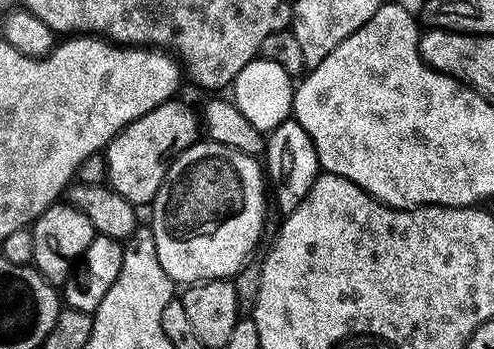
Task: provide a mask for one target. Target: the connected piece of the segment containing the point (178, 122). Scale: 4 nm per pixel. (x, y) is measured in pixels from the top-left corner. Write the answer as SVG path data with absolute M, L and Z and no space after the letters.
M172 99L144 117L124 126L106 147L106 182L135 206L149 205L156 198L171 162L200 136L199 115L180 100Z

